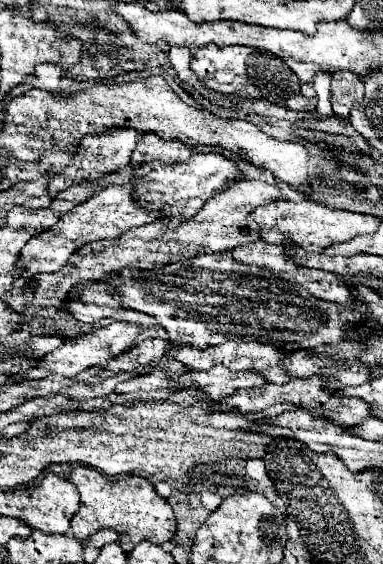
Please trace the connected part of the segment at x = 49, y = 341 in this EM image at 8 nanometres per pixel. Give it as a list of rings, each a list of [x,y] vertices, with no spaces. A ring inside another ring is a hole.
[[[54,334],[54,336],[40,336],[40,338],[34,338],[28,346],[28,350],[32,350],[32,356],[44,356],[48,352],[52,352],[54,348],[58,348],[62,342],[62,336],[60,334]]]

